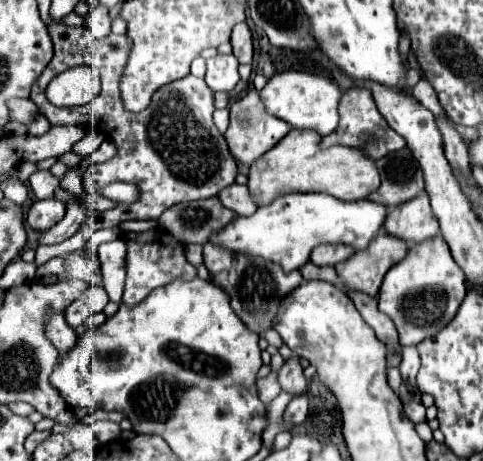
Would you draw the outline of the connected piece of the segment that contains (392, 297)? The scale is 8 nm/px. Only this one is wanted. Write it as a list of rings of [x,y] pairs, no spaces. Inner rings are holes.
[[[431,239],[429,243],[411,243],[409,255],[391,267],[379,291],[379,311],[389,315],[397,327],[401,345],[417,345],[429,335],[437,335],[457,313],[457,307],[467,295],[465,275],[453,261],[445,239]],[[411,315],[429,315],[429,321],[415,321]]]

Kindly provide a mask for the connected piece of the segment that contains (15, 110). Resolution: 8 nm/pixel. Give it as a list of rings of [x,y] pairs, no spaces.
[[[13,99],[13,103],[9,103],[9,109],[11,109],[11,115],[13,115],[13,121],[25,123],[25,125],[35,121],[37,115],[41,115],[37,105],[31,99]]]

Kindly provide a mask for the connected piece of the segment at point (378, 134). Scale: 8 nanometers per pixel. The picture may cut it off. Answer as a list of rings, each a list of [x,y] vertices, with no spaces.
[[[353,87],[347,89],[341,97],[341,123],[337,127],[337,131],[333,131],[329,137],[323,137],[321,141],[325,147],[331,145],[347,145],[347,147],[363,147],[371,159],[381,159],[387,153],[399,151],[401,147],[405,147],[405,139],[401,135],[397,135],[387,121],[383,119],[383,115],[379,113],[373,95],[367,87]]]

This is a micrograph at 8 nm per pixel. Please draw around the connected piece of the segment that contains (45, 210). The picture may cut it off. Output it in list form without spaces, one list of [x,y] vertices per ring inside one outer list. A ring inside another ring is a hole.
[[[43,199],[43,201],[35,201],[29,209],[29,225],[35,231],[47,231],[49,227],[53,227],[53,223],[59,223],[59,219],[65,215],[65,203],[59,199]]]

